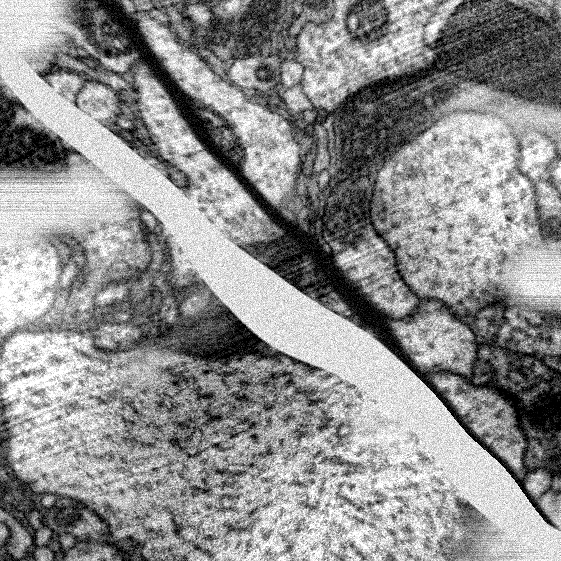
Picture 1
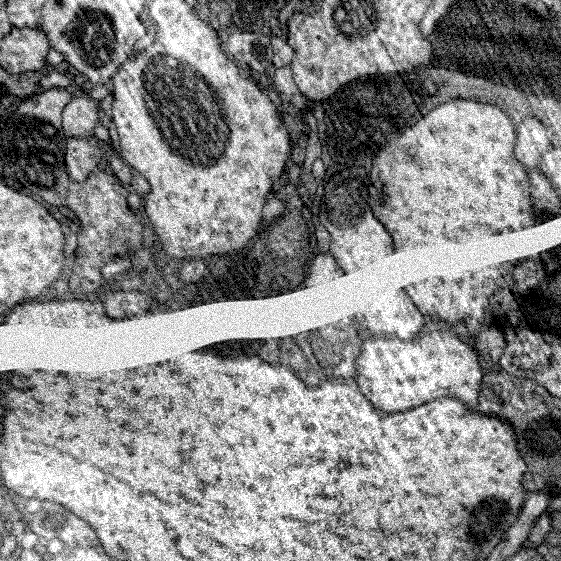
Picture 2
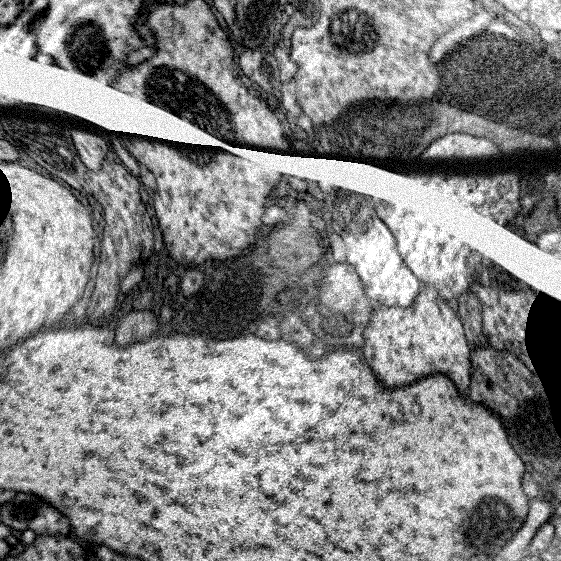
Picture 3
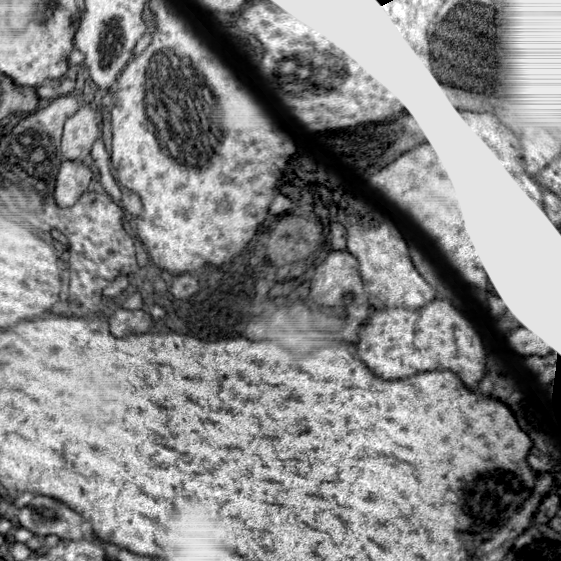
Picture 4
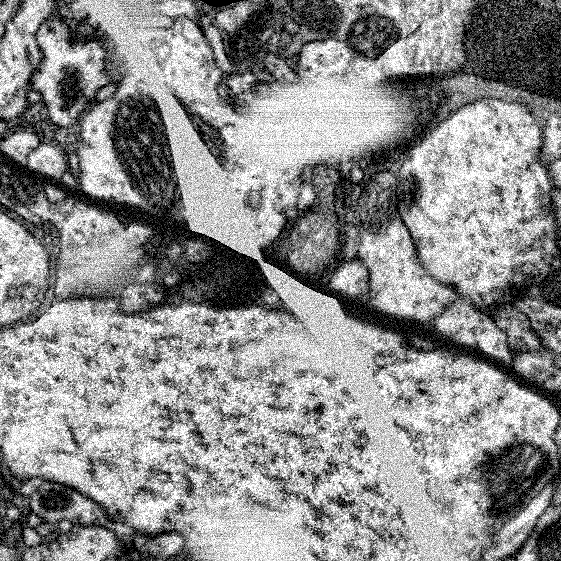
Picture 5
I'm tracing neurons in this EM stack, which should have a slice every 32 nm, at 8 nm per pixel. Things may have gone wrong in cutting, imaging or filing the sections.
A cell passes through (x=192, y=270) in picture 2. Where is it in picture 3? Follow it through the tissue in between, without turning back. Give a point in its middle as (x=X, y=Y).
(x=192, y=281)

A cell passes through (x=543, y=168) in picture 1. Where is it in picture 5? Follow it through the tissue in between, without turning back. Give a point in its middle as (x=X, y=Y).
(x=560, y=138)

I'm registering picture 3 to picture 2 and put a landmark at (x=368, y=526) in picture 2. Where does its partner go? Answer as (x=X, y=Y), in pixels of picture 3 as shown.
(x=358, y=522)

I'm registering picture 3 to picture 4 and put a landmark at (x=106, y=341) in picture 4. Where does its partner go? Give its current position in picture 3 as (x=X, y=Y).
(x=110, y=353)

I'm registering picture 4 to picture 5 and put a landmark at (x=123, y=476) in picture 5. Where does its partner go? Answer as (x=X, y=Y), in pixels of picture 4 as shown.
(x=111, y=495)

